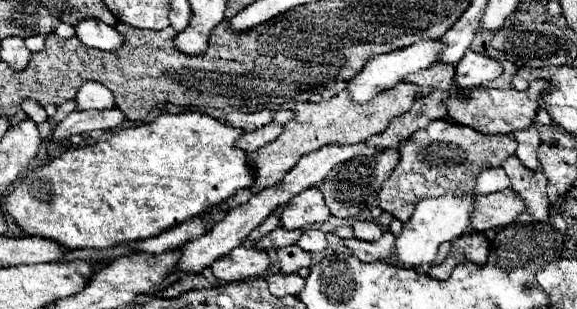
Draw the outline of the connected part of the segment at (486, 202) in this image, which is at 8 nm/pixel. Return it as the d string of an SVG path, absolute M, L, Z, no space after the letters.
M510 189L490 195L480 195L470 215L470 229L482 233L488 229L506 227L516 221L520 209L524 209L524 205L520 205L520 199Z

